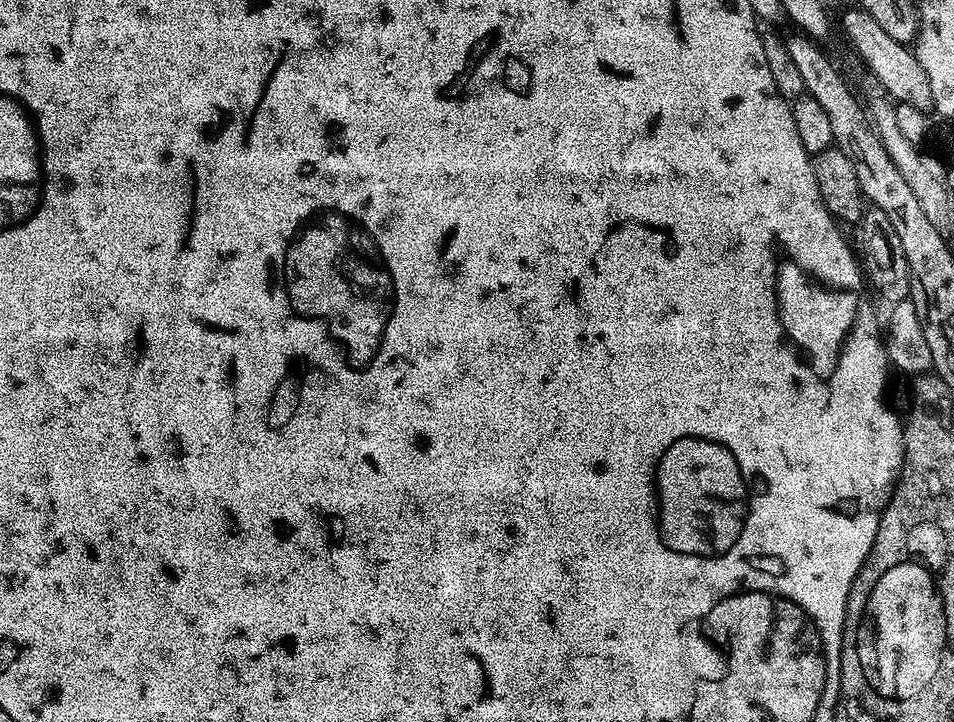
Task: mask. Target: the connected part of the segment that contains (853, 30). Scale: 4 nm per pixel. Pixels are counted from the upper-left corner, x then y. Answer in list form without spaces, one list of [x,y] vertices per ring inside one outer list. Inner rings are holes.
[[[859,6],[852,9],[844,16],[844,32],[852,43],[852,48],[864,59],[866,67],[872,71],[872,76],[884,87],[884,92],[896,104],[909,104],[928,110],[933,107],[930,78],[926,78],[926,70],[922,70],[922,62],[918,62],[915,51],[907,44],[899,44],[890,38],[885,30]]]

